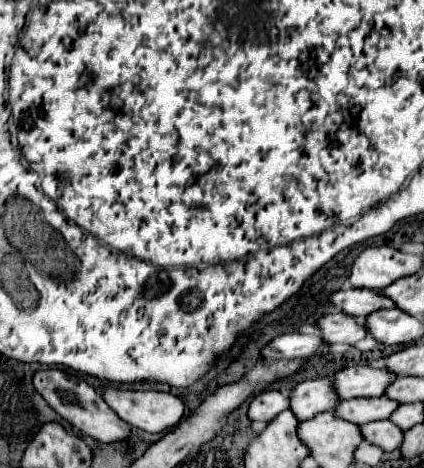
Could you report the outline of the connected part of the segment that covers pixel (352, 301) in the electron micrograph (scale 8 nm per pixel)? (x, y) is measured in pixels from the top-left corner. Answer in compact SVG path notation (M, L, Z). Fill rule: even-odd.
M348 288L348 290L336 290L330 294L328 302L342 310L348 316L354 318L364 318L374 310L380 308L392 308L394 302L386 300L382 294L374 292L374 290L360 290L360 288Z

